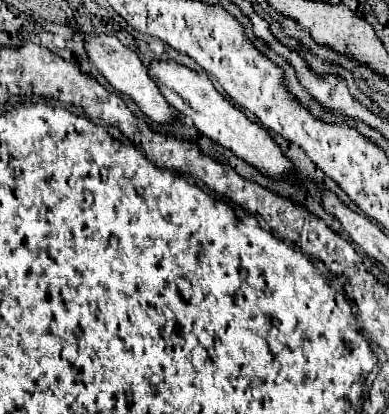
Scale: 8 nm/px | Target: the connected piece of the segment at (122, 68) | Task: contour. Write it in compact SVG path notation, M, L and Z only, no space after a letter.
M84 33L84 49L88 53L88 61L106 77L106 81L120 93L128 95L152 121L156 123L166 123L174 117L178 117L180 113L176 109L172 109L166 99L160 95L156 83L148 77L146 67L140 63L138 55L124 47L114 35L92 35L92 33Z

